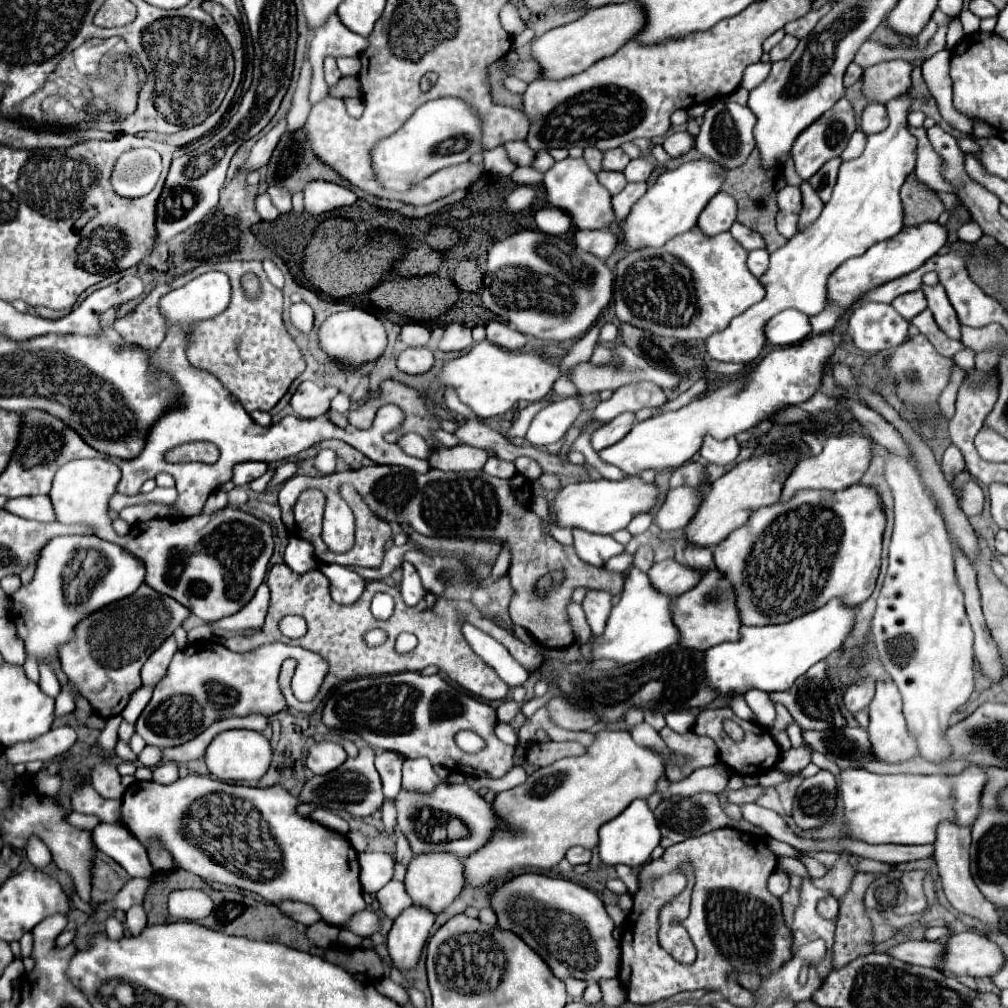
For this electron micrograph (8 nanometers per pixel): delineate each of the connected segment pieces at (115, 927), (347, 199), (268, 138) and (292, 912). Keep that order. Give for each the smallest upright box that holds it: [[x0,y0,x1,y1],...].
[[106,917,124,939],[304,181,356,215],[240,121,286,173],[278,901,322,927]]

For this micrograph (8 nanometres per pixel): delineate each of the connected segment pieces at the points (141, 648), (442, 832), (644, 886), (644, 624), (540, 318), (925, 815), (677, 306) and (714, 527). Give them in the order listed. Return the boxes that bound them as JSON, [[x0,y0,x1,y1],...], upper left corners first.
[[60,583,190,717],[396,783,498,855],[618,829,792,1007],[592,569,680,663],[482,229,614,351],[838,765,988,843],[614,227,764,341],[686,449,796,547]]

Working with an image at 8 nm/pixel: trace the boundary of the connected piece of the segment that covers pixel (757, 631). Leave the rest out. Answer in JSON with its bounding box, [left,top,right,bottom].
[704,599,856,697]

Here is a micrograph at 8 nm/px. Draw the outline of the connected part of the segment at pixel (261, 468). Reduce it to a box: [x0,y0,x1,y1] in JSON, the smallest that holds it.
[232,463,268,487]

